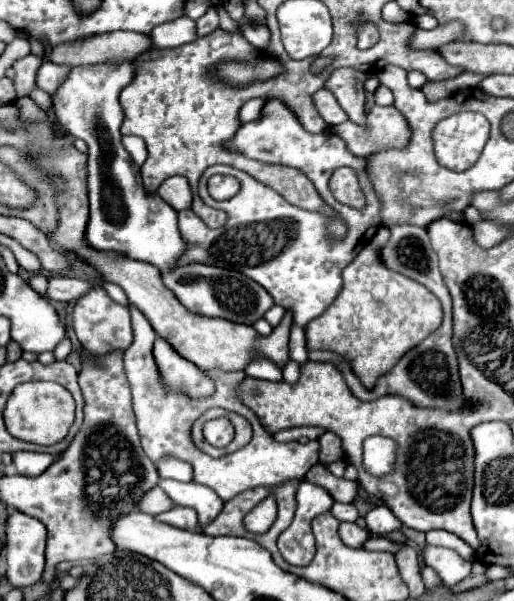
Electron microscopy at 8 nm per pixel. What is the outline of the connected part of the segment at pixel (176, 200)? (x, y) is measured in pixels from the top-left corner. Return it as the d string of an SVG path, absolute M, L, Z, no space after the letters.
M172 176L172 178L164 180L158 186L156 194L162 196L176 210L184 210L184 208L192 206L192 192L190 192L188 180L184 176Z

